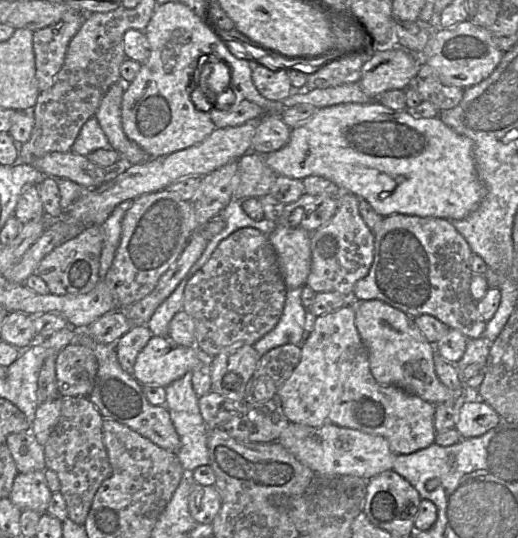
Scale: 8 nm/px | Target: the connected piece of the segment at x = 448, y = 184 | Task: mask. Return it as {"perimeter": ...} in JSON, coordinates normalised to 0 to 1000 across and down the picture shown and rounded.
{"perimeter":[[[718,186],[707,193],[670,191],[637,199],[618,201],[606,214],[583,232],[562,242],[556,266],[542,277],[510,290],[512,303],[535,325],[562,333],[585,335],[597,327],[627,331],[649,342],[660,357],[676,357],[691,368],[708,374],[720,390],[741,405],[761,398],[778,398],[807,403],[842,403],[867,411],[888,409],[909,398],[931,375],[938,362],[938,349],[929,336],[915,296],[915,270],[909,258],[878,245],[857,230],[844,216],[840,219],[807,219],[795,206],[757,204],[743,199],[728,186]]]}

